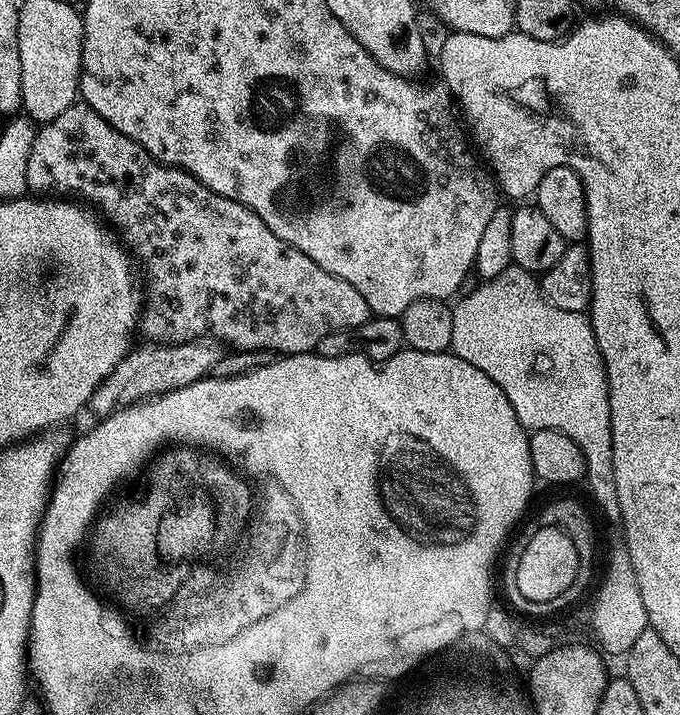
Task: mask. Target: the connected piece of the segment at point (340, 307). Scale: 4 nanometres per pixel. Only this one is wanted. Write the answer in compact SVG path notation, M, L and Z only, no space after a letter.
M83 102L72 104L66 110L62 110L58 118L47 121L37 131L34 146L30 146L30 162L26 162L26 178L28 187L33 193L43 194L48 198L71 198L77 202L83 202L95 209L113 229L114 227L120 228L119 235L123 243L127 245L131 255L137 261L140 259L144 263L144 272L148 275L148 292L146 288L146 299L142 304L138 325L139 335L144 335L145 341L157 344L181 344L186 340L207 338L209 341L219 342L238 352L270 350L280 356L302 356L315 350L318 342L326 338L326 334L362 326L373 315L370 306L366 306L366 298L362 298L362 294L358 294L358 290L354 290L350 282L342 282L342 278L334 278L334 274L322 270L322 266L318 266L314 258L306 258L302 250L278 238L278 234L274 234L274 230L268 228L266 222L262 222L262 218L254 214L254 210L230 198L222 198L222 194L214 194L214 190L210 190L205 184L198 182L198 178L194 178L180 168L171 168L169 164L159 164L145 148L138 146L138 142L114 130L114 126L110 126L110 122L106 122L106 118L102 118L102 114L95 112L89 104Z

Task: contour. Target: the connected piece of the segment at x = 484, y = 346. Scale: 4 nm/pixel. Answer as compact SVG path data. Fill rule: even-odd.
M515 266L477 285L469 296L461 295L452 308L454 334L451 351L458 358L470 362L470 366L478 366L486 378L498 382L502 394L510 398L510 406L514 406L514 414L518 414L518 422L522 422L524 428L558 430L573 440L584 455L587 479L596 480L596 492L600 495L605 514L619 517L620 507L611 481L614 478L614 442L608 379L591 319L585 313L562 310L545 300L538 291L537 277Z

